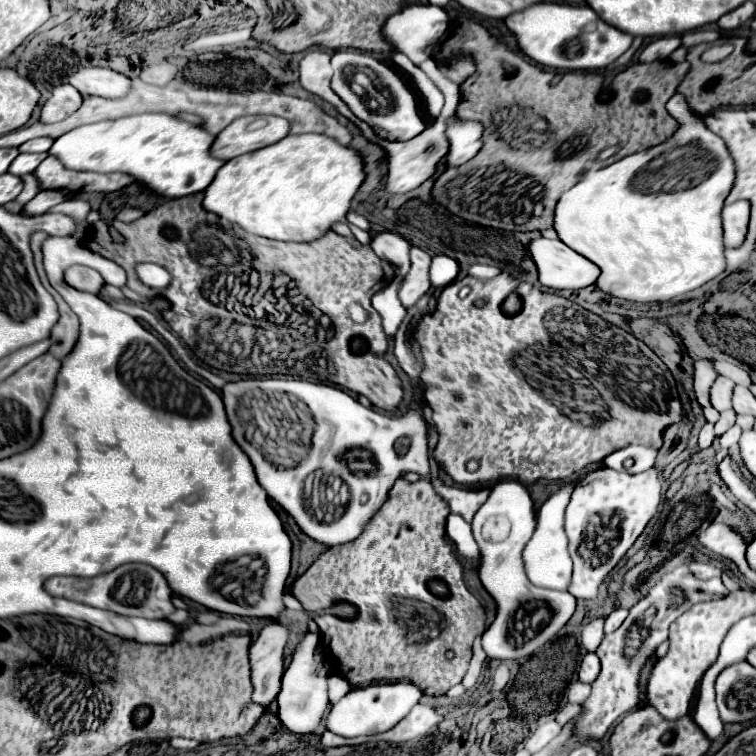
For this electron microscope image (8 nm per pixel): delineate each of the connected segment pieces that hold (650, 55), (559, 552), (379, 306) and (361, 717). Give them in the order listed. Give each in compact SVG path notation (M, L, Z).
M660 37L652 43L648 43L642 53L640 53L640 61L656 61L656 59L666 59L670 57L670 53L682 45L682 37Z
M565 485L553 493L538 512L538 527L534 537L522 551L526 575L532 585L546 589L566 589L572 577L572 559L568 555L568 537L564 533L564 514L569 503L574 485Z
M394 277L388 285L384 285L380 291L376 291L372 297L372 307L382 317L382 329L384 329L386 337L394 337L398 325L406 317L406 309L404 309L404 305L400 305L398 289L400 289L400 277Z
M412 681L398 683L378 683L364 689L352 689L344 695L336 705L332 705L324 725L328 731L342 737L358 737L358 735L376 735L398 725L414 705L420 703L422 691Z

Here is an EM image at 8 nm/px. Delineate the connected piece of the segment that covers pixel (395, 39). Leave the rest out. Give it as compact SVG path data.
M410 4L406 5L400 13L386 19L386 23L382 25L382 35L394 47L394 51L404 53L414 65L420 65L430 57L430 51L426 49L432 47L444 35L444 31L447 31L448 21L449 16L445 9L432 4Z

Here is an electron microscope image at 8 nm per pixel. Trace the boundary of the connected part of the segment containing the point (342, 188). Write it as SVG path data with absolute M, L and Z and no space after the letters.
M302 133L302 135L286 135L280 141L262 147L262 151L252 151L240 155L236 159L226 161L210 187L204 189L202 207L208 213L214 213L222 219L228 219L242 227L244 231L268 239L280 241L314 241L330 231L334 221L346 221L346 213L350 209L350 201L358 187L364 181L364 165L362 157L350 149L342 147L338 141L318 135L318 133Z

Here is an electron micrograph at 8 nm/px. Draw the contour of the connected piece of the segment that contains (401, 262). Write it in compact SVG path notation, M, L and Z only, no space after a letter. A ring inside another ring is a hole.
M380 233L372 239L372 249L380 259L386 259L394 265L398 275L406 275L410 271L410 243L394 233Z

